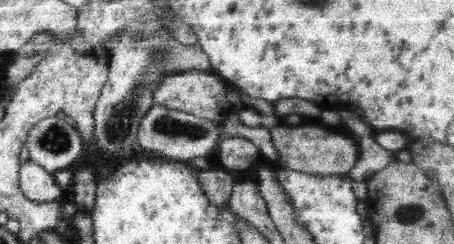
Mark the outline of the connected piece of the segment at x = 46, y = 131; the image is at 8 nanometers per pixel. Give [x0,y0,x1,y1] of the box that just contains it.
[25,116,85,173]

